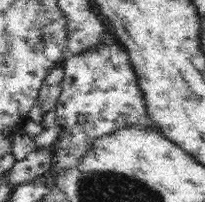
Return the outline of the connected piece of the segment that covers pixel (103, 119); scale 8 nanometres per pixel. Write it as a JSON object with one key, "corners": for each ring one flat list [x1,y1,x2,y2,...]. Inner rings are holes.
{"corners":[[113,36,101,50,67,57,64,61,62,93,56,102,56,124,63,126,54,144,56,166,74,165,82,155,82,151,86,151,88,141,116,131,118,127,126,127,126,125,153,127,146,113,135,69,125,48]]}

